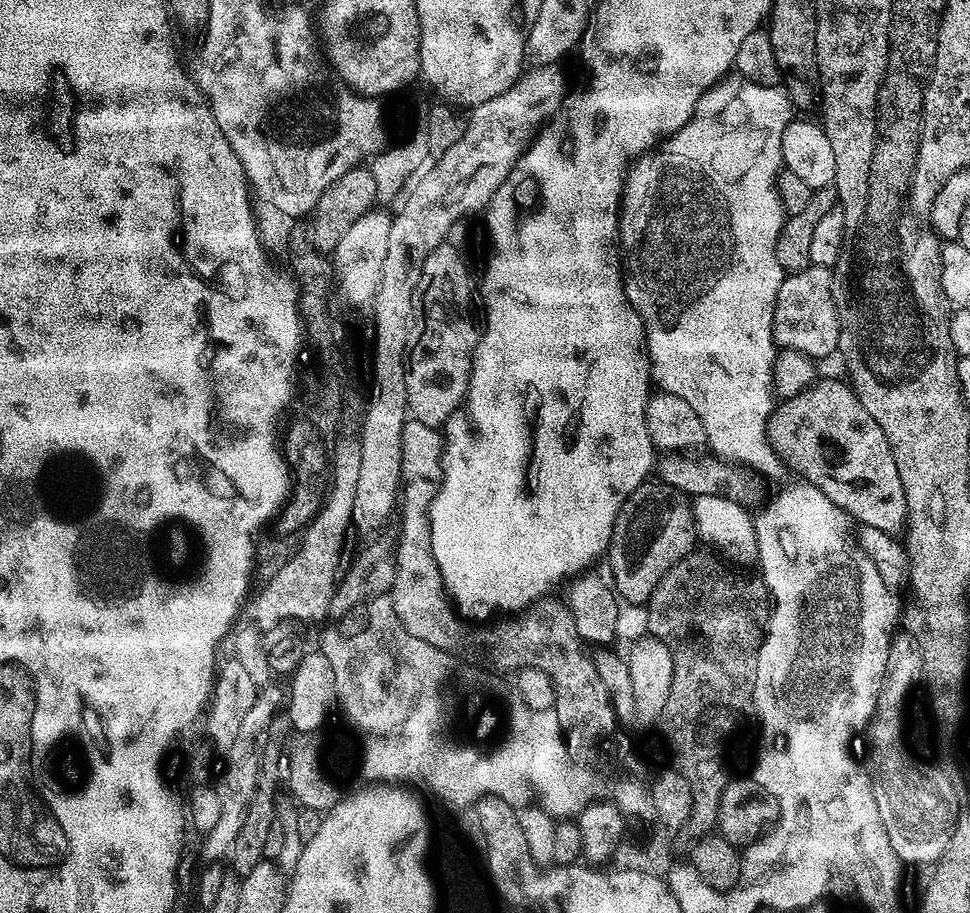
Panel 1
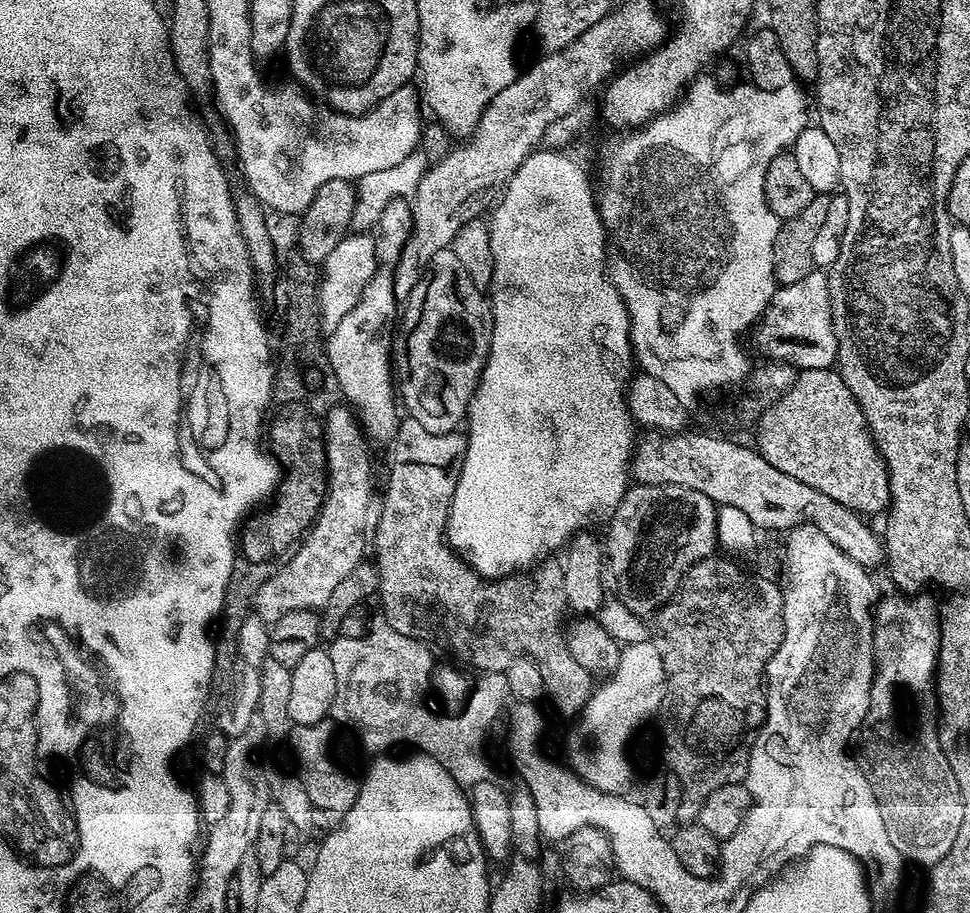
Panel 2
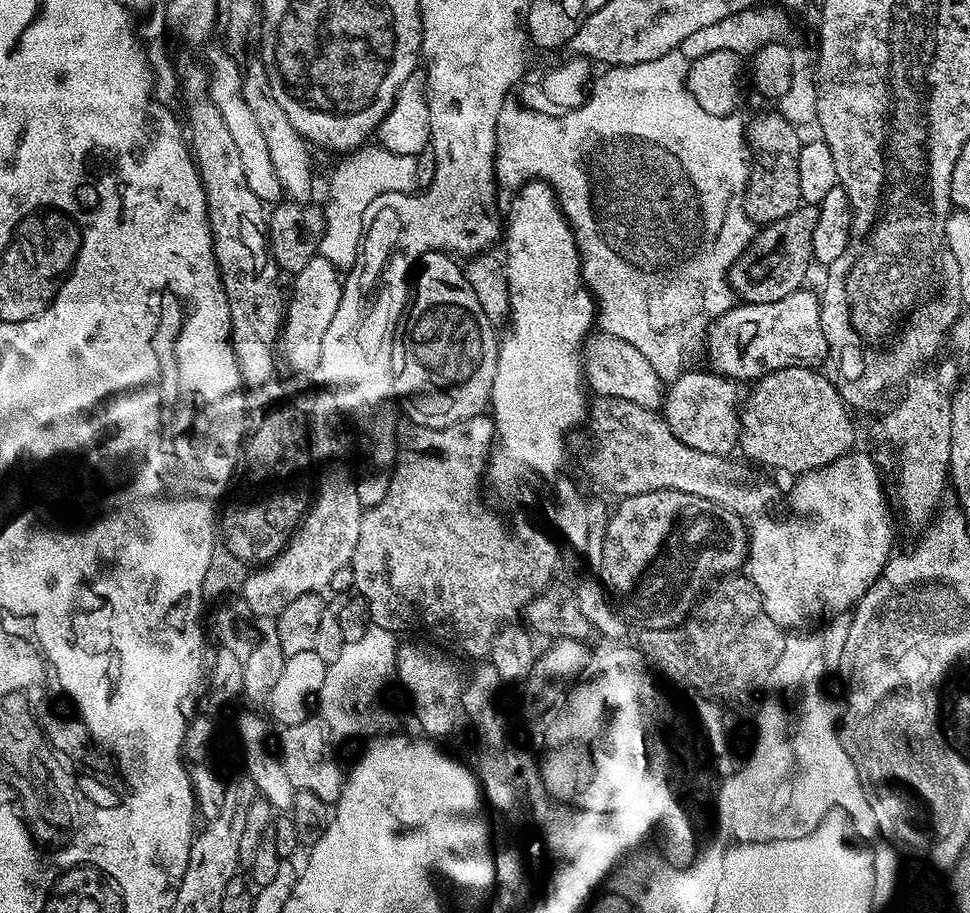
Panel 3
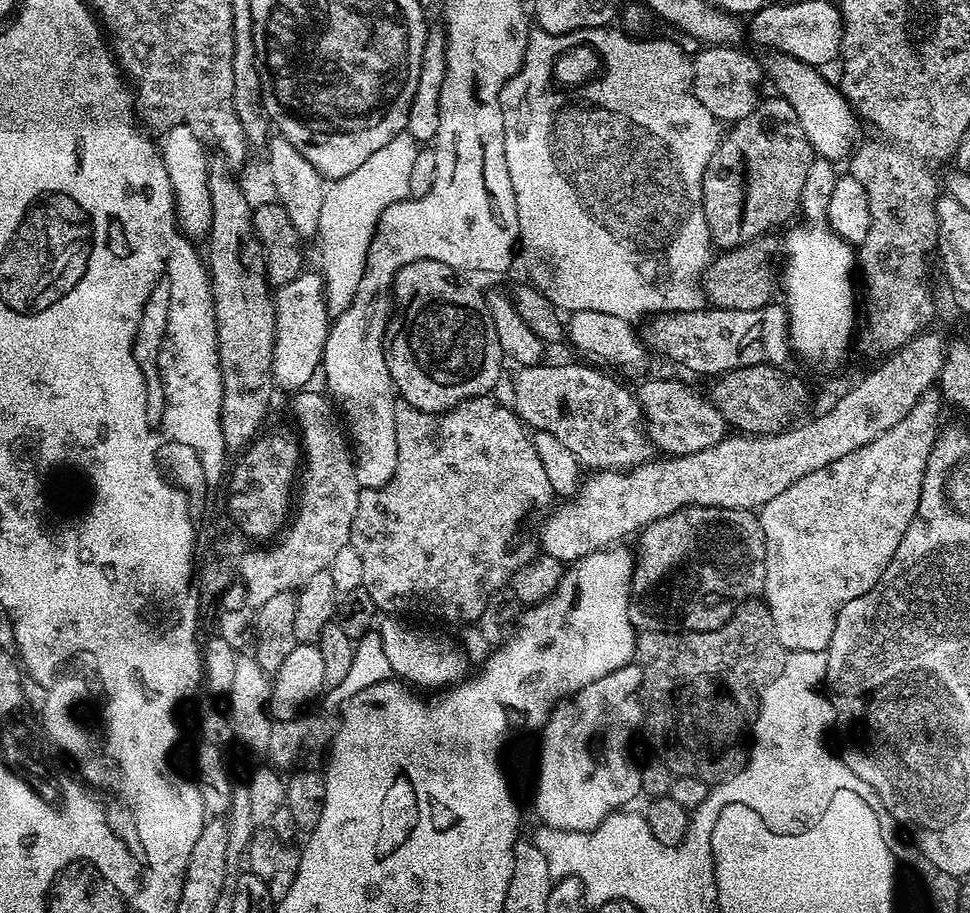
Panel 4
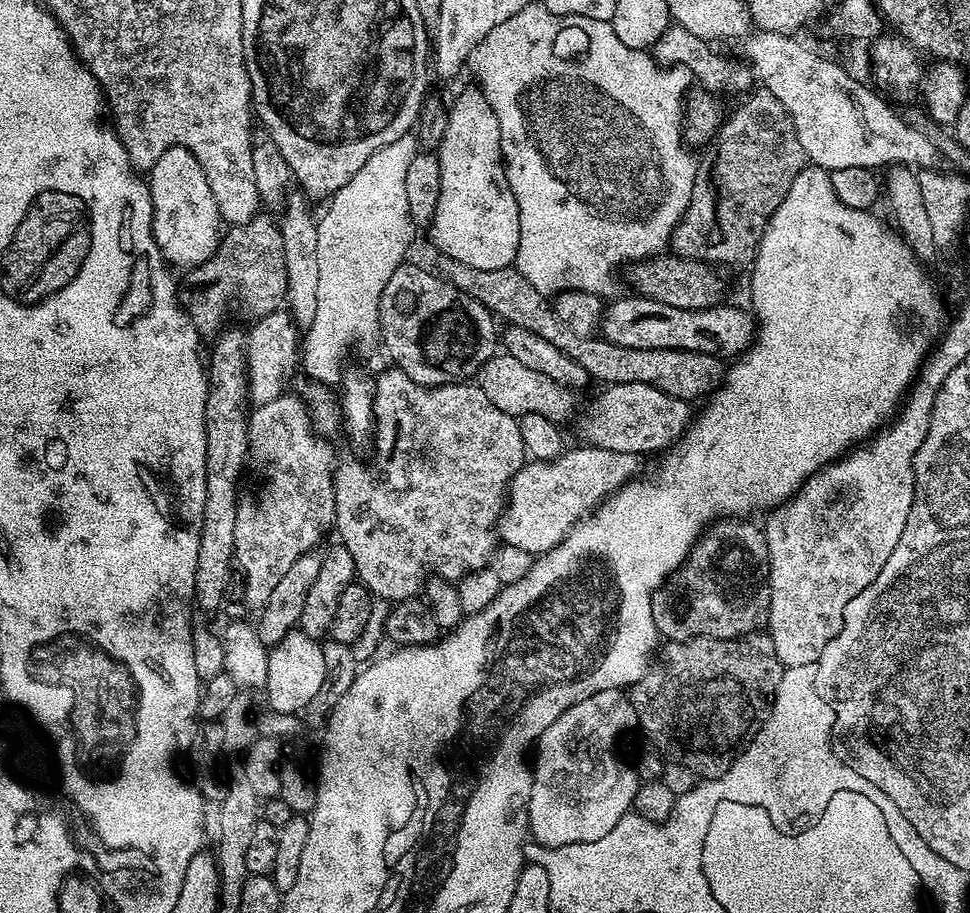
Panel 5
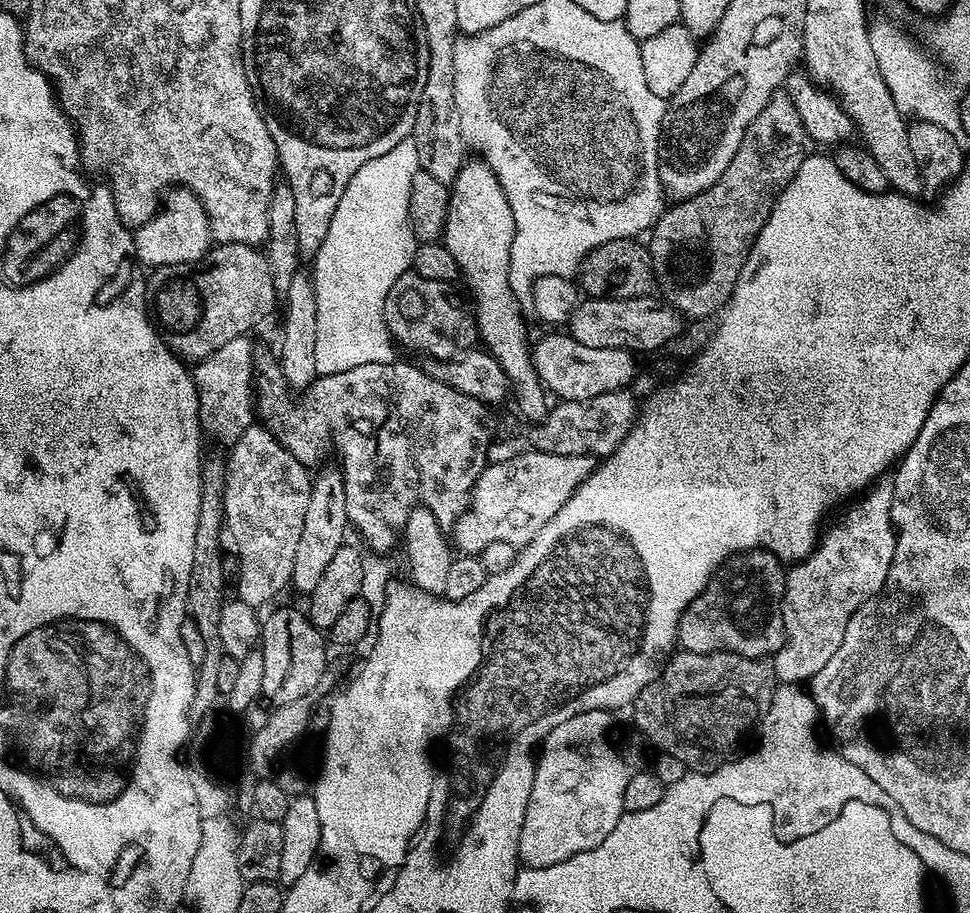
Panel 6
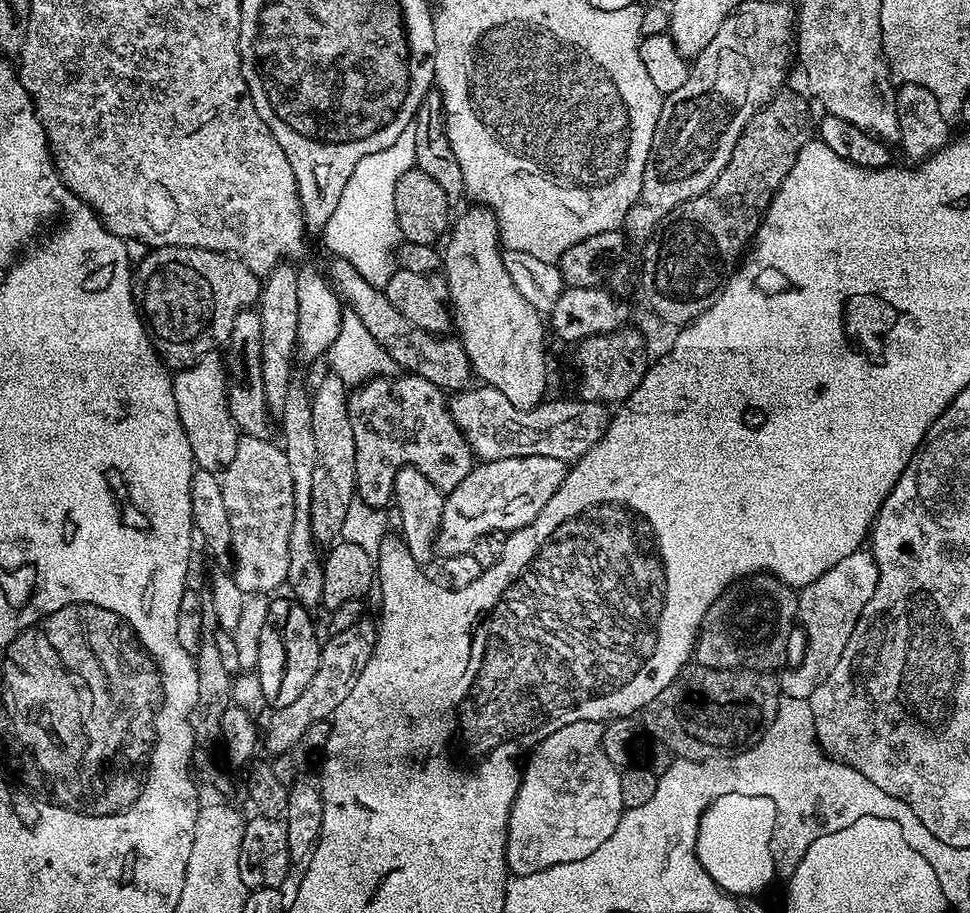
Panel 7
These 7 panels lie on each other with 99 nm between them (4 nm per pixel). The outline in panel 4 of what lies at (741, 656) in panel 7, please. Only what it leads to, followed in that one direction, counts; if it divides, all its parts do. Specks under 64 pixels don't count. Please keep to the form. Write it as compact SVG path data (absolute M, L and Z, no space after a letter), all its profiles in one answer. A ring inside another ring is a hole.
M689 504L686 508L679 508L674 510L670 514L666 514L662 518L657 520L651 520L649 524L644 525L639 529L638 537L640 536L640 549L635 549L634 563L632 565L632 585L630 587L630 595L628 597L628 613L632 619L632 627L637 630L647 630L650 632L709 632L710 630L716 630L726 623L728 619L732 617L732 613L736 611L737 607L744 603L746 600L750 600L759 597L764 591L764 583L766 582L766 542L764 541L764 531L760 525L760 517L755 511L746 508L703 508L697 504Z

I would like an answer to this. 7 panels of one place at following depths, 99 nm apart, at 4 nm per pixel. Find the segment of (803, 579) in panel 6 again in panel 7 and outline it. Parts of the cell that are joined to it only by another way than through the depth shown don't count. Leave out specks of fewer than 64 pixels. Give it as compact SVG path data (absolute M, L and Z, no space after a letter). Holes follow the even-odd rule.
M859 550L842 558L838 566L830 566L826 574L814 578L814 582L799 589L796 597L798 624L801 629L804 627L806 635L812 637L804 648L804 664L797 668L785 667L779 673L778 688L785 697L807 700L828 675L834 662L838 662L840 651L844 649L845 638L854 634L860 611L866 602L870 602L870 594L874 592L877 580L876 563L871 551Z

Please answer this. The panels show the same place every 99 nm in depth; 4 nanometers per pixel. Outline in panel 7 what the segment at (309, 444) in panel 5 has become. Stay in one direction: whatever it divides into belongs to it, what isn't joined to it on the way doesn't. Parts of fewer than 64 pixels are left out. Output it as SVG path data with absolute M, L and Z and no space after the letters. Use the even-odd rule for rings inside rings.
M243 435L240 437L239 444L235 448L234 459L230 462L230 466L224 468L220 474L220 486L222 490L222 497L224 497L224 505L228 513L228 522L230 522L230 536L231 536L231 553L232 559L234 558L236 562L235 568L232 568L232 575L235 580L235 584L240 588L240 590L247 595L261 595L270 594L270 592L276 589L280 584L281 586L286 582L286 576L288 572L288 560L289 560L289 550L288 544L290 542L290 530L292 530L292 524L294 520L294 492L292 490L292 477L289 471L288 464L286 464L286 456L283 449L276 445L274 446L273 441L269 439L258 439L250 438L249 436Z

